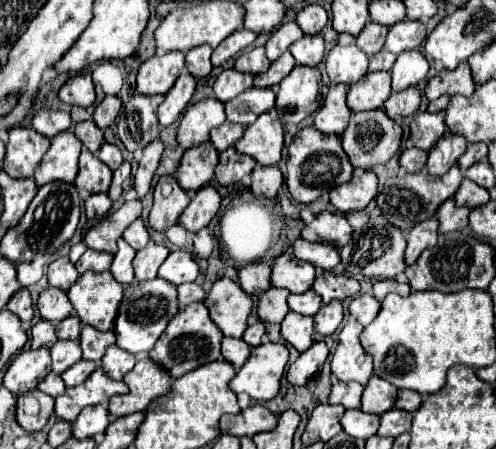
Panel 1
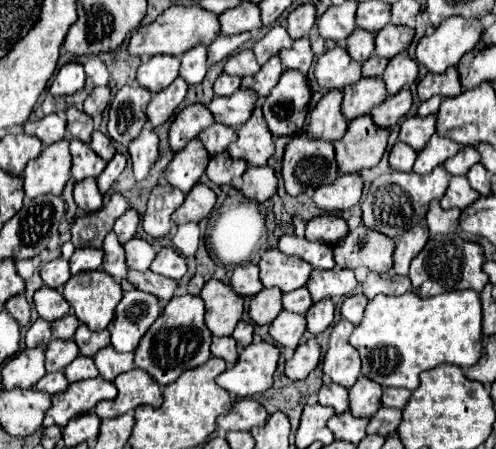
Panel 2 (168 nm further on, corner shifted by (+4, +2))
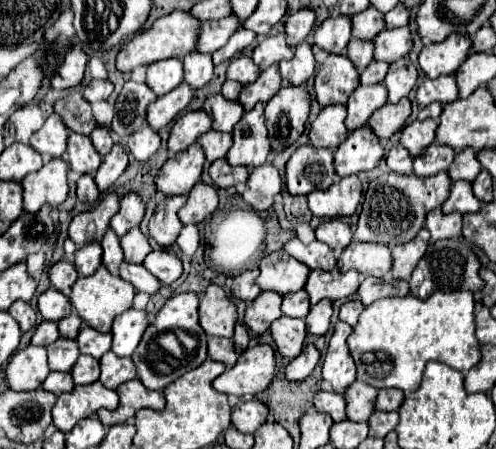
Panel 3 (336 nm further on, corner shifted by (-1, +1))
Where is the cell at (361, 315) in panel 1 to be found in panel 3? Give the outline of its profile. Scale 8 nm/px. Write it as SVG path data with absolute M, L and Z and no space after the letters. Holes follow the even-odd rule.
M352 299L352 301L346 301L342 307L340 307L340 319L348 325L356 325L358 323L358 317L360 313L364 311L364 305L358 301L358 299Z

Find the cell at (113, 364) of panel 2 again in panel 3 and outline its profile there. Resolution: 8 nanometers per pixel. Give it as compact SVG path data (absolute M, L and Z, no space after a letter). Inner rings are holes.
M108 351L102 359L100 359L100 377L98 381L102 385L106 385L108 389L116 389L118 385L130 381L136 377L136 369L134 369L134 361L130 357L118 357L112 351Z

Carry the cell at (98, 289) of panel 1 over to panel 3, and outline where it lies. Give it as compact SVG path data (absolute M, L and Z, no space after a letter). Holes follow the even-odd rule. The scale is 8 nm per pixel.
M104 265L98 267L98 271L90 277L80 277L74 285L72 285L72 293L70 293L70 301L72 307L78 311L78 315L96 331L106 333L112 327L112 321L124 313L126 309L132 307L132 299L136 295L134 285L130 285L128 281L124 281L118 275L112 275Z

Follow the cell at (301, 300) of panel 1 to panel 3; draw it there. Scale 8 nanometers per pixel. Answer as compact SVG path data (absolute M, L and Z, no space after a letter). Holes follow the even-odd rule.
M304 289L282 297L282 313L288 317L306 317L308 309L310 309L310 301Z

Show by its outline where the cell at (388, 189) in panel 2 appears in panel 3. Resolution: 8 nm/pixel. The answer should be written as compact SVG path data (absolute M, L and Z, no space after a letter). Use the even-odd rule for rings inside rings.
M444 171L424 179L416 175L398 175L398 173L386 173L382 177L372 179L370 189L364 195L362 213L354 239L366 243L382 243L388 247L410 241L424 227L426 213L430 209L440 207L446 201L450 187L452 181Z

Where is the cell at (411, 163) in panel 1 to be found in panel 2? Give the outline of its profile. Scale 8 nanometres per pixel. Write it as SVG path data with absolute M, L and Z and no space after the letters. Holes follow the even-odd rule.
M397 142L389 154L389 164L393 170L399 170L399 172L409 172L413 170L413 164L417 160L417 152L413 148L409 148L407 144L403 142Z

